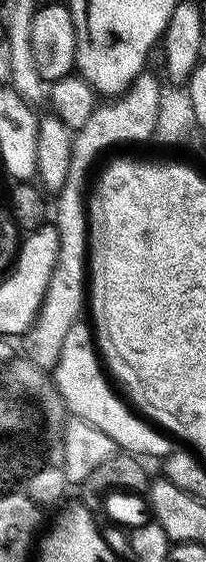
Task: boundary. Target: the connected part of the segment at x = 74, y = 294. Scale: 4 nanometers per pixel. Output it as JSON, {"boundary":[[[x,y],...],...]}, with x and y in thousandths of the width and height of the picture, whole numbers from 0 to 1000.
{"boundary":[[[694,128],[621,160],[544,178],[495,180],[442,199],[422,221],[364,233],[345,263],[345,299],[325,299],[325,320],[296,338],[272,340],[277,375],[252,375],[248,395],[286,413],[286,456],[209,527],[209,541],[175,566],[121,589],[112,628],[175,651],[252,655],[286,641],[306,605],[325,591],[398,564],[393,543],[422,537],[422,454],[432,448],[432,391],[422,386],[422,333],[437,329],[432,308],[471,288],[471,279],[544,260],[602,253],[704,253],[762,235],[762,208],[777,199],[777,167],[791,146],[777,137]]]}

